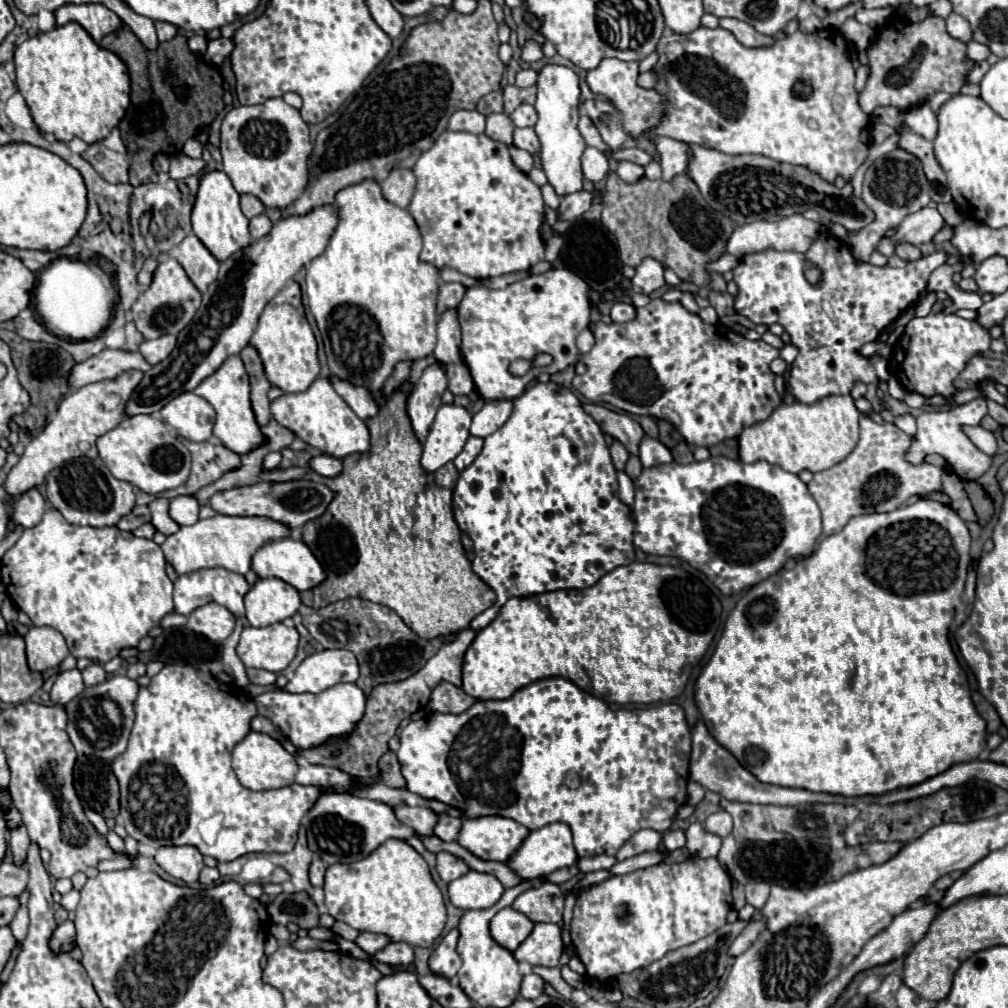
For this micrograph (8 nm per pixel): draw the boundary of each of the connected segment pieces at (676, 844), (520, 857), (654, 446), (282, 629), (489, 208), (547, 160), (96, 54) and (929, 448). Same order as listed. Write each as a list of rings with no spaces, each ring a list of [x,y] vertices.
[[[669,830],[663,834],[663,844],[665,848],[671,852],[671,850],[677,850],[677,848],[683,848],[685,846],[685,832],[683,830]]]
[[[563,822],[547,824],[543,828],[537,828],[529,832],[529,836],[523,840],[523,844],[515,850],[515,854],[507,860],[507,866],[523,880],[527,878],[537,878],[537,876],[547,876],[549,872],[555,872],[559,868],[571,866],[577,862],[577,852],[573,848],[571,840],[571,830]]]
[[[643,436],[641,444],[639,444],[639,458],[641,458],[643,468],[651,468],[655,464],[669,464],[669,462],[673,462],[671,452],[659,440],[649,438],[649,436]]]
[[[283,622],[253,628],[245,626],[237,644],[237,656],[249,668],[265,668],[269,672],[281,672],[295,658],[299,632]]]
[[[445,130],[413,166],[417,178],[409,206],[421,236],[421,260],[437,268],[449,266],[483,280],[529,270],[545,258],[539,228],[543,198],[537,184],[511,162],[509,148],[487,134]]]
[[[547,64],[539,72],[537,102],[535,102],[535,110],[539,114],[539,120],[535,124],[535,132],[537,132],[539,144],[541,144],[539,158],[541,158],[541,168],[543,168],[549,184],[555,188],[559,198],[583,190],[581,154],[583,154],[587,144],[577,130],[579,94],[581,94],[579,78],[571,68],[557,66],[557,64]]]
[[[77,22],[25,40],[17,46],[13,62],[15,86],[23,94],[37,128],[61,142],[71,142],[75,136],[87,144],[103,140],[129,106],[127,66],[111,50],[97,46]]]
[[[981,398],[961,404],[961,406],[955,406],[951,410],[921,412],[921,416],[917,418],[917,436],[913,438],[913,444],[907,452],[907,460],[911,460],[913,464],[919,464],[919,462],[923,462],[925,454],[935,452],[935,454],[941,454],[949,464],[953,462],[953,470],[961,480],[973,480],[973,478],[983,476],[991,468],[993,458],[973,446],[973,442],[961,432],[961,424],[977,426],[985,414],[987,414],[987,402]]]

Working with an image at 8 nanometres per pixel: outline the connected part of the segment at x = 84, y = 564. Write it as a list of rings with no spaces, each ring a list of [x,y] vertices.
[[[49,508],[45,510],[43,514],[43,520],[29,528],[29,530],[23,530],[23,534],[19,536],[19,540],[15,542],[13,548],[9,548],[5,552],[5,556],[1,558],[1,582],[5,586],[5,592],[7,596],[13,600],[13,604],[23,610],[31,622],[35,626],[51,626],[51,628],[57,628],[63,636],[65,636],[65,642],[69,646],[69,652],[75,656],[75,658],[91,658],[91,660],[97,660],[101,664],[109,662],[111,658],[115,658],[123,648],[129,648],[129,646],[137,646],[139,640],[143,636],[147,636],[147,632],[151,630],[151,624],[159,624],[161,618],[169,612],[173,612],[173,582],[167,578],[165,574],[165,556],[163,556],[163,550],[153,542],[153,540],[147,540],[147,538],[137,538],[133,536],[131,532],[123,532],[119,528],[91,528],[91,526],[73,526],[69,524],[67,520],[63,520],[61,512],[55,512],[55,508]]]

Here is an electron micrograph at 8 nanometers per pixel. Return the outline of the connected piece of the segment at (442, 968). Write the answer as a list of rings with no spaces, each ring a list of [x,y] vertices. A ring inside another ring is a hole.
[[[453,928],[439,942],[439,946],[433,950],[433,954],[429,958],[429,968],[431,968],[433,974],[445,976],[445,978],[451,978],[451,976],[457,974],[457,970],[461,968],[461,958],[459,958],[459,954],[455,950],[457,940],[459,940],[459,930]]]

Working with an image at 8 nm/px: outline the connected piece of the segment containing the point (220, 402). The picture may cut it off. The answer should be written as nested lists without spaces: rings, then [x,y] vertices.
[[[229,356],[211,376],[207,376],[195,390],[197,396],[205,398],[217,412],[213,434],[225,442],[227,448],[231,448],[237,454],[247,454],[255,446],[263,442],[263,434],[259,424],[255,424],[255,416],[251,412],[251,400],[249,400],[249,376],[239,356]]]

